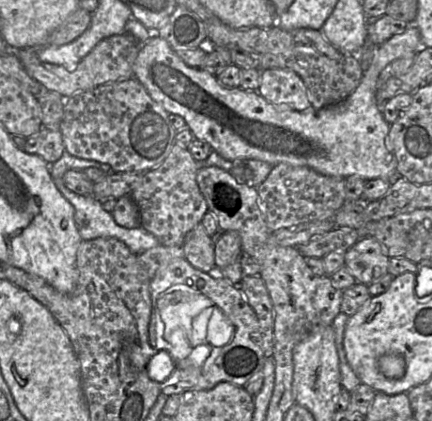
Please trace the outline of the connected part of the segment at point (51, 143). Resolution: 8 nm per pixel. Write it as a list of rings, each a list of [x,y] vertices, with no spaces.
[[[45,128],[36,135],[27,138],[25,152],[36,154],[49,165],[55,163],[65,152],[62,133],[59,128]]]

